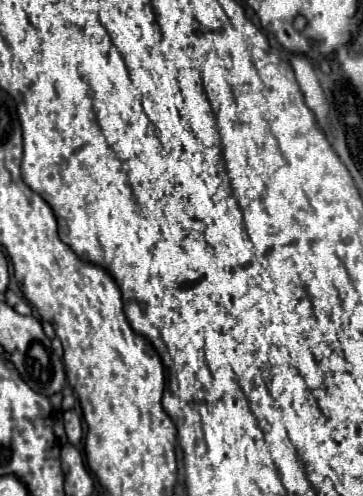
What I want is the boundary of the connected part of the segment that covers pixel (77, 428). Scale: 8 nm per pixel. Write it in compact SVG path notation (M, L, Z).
M72 409L70 411L64 411L64 427L66 427L66 435L68 435L68 441L72 445L80 444L82 439L82 421Z

